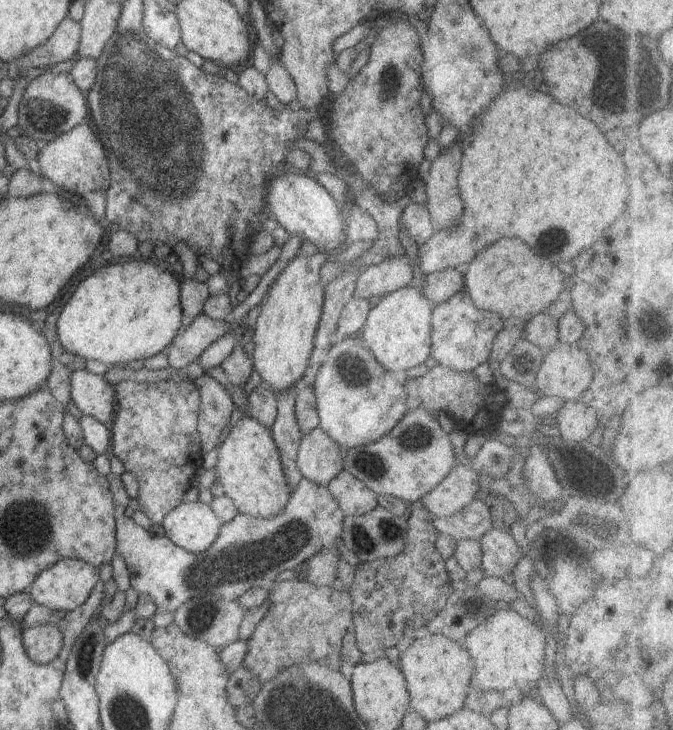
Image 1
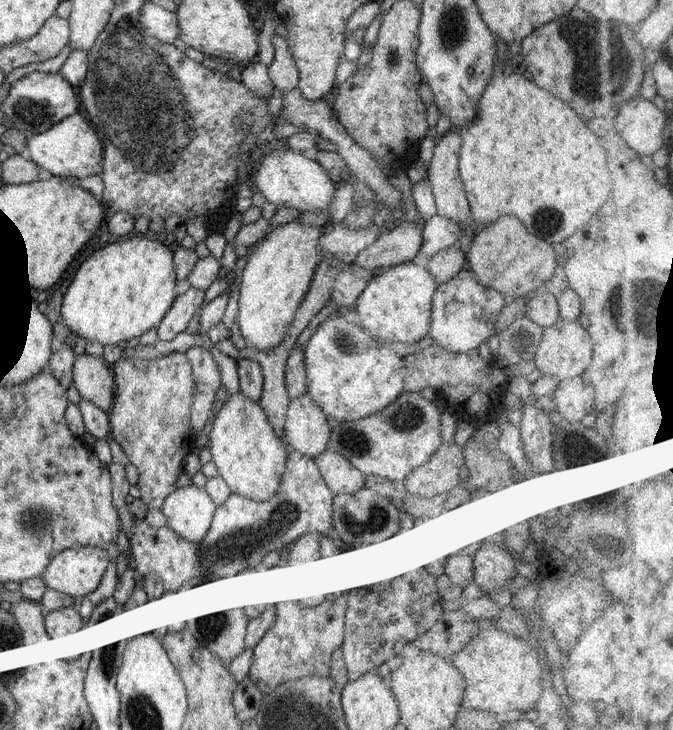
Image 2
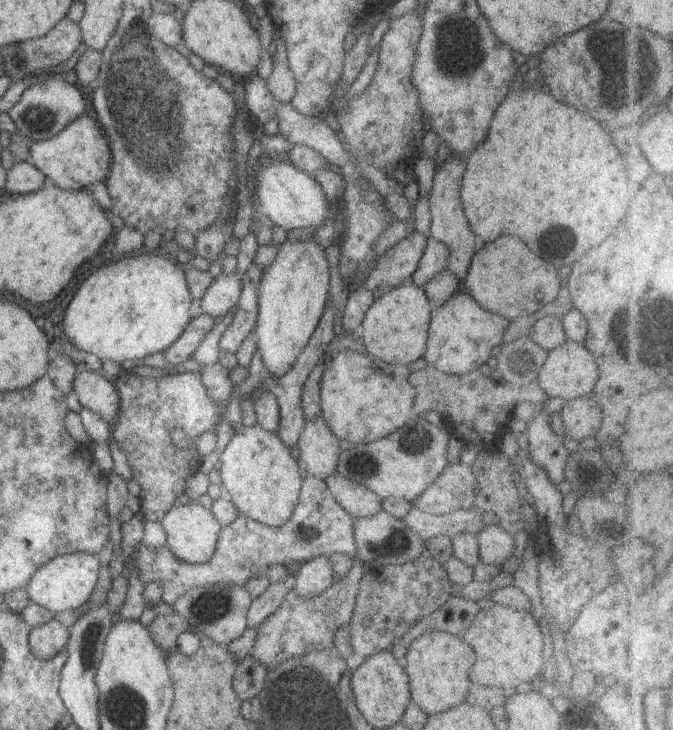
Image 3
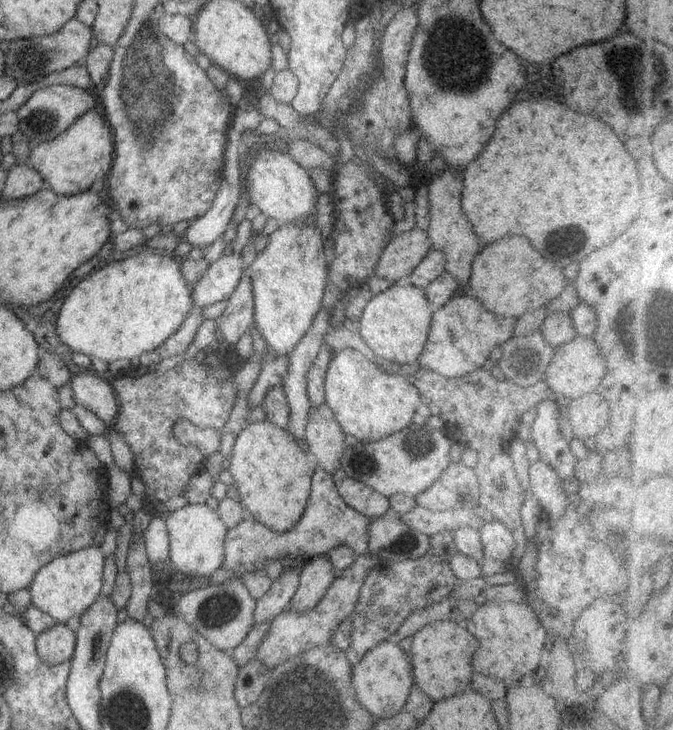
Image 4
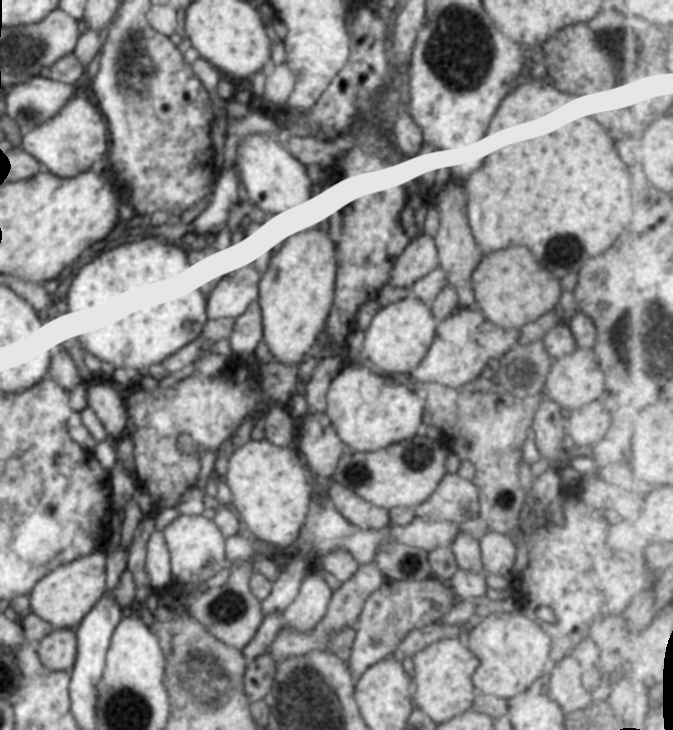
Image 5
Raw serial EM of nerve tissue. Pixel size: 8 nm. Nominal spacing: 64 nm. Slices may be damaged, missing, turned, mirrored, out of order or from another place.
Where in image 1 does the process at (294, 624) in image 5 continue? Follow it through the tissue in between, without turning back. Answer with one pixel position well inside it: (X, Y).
(322, 569)

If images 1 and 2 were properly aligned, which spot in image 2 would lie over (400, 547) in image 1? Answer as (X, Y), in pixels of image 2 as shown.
(383, 528)

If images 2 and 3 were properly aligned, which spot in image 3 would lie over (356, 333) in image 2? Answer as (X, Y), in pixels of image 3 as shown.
(363, 360)

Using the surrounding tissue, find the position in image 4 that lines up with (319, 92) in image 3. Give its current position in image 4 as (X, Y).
(318, 91)

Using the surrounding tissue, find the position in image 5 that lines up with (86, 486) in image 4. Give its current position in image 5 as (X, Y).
(90, 497)

